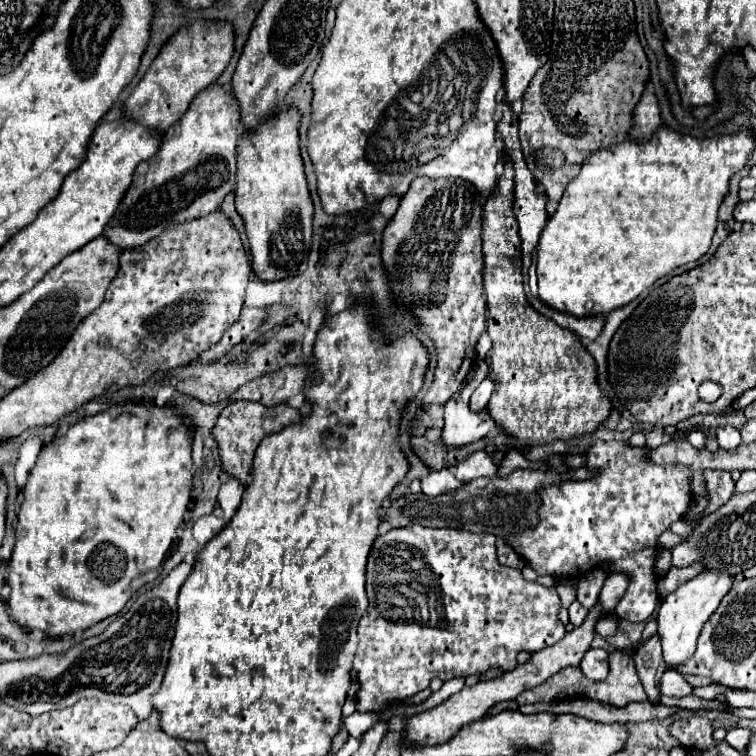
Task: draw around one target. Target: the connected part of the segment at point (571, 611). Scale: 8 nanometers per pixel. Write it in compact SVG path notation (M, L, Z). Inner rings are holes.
M574 601L568 608L569 622L578 627L581 625L581 616L587 616L588 613L589 610L583 608L579 602Z

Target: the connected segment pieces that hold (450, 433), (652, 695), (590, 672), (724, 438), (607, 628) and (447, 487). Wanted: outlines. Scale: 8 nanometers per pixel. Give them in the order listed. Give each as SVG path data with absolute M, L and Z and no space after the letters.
M476 360L465 378L465 384L461 386L461 392L457 392L457 396L449 398L449 402L445 404L445 426L441 436L441 442L445 446L465 446L501 432L501 426L491 420L491 414L487 410L473 412L469 408L471 394L489 373L488 364L483 360Z
M651 636L645 640L637 652L635 652L635 668L641 678L641 684L649 696L651 704L657 704L659 700L659 680L661 674L667 670L663 652L661 652L661 638Z
M591 648L583 656L579 668L589 680L605 680L609 672L609 656L601 648Z
M725 426L725 428L717 428L715 430L717 434L717 442L723 450L733 450L741 444L741 436L739 436L739 430L733 428L733 426Z
M608 614L596 624L596 633L602 637L611 637L617 631L617 620L614 614Z
M439 470L439 472L431 472L427 478L421 480L421 490L427 496L441 496L445 492L453 492L461 488L461 484L463 482L457 480L451 470Z

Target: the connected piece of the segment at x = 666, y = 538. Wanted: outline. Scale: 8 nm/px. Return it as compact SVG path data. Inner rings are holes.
M664 532L659 538L659 542L657 542L655 548L659 549L667 549L671 550L671 548L675 548L675 544L681 544L681 536L677 536L677 534L673 534L673 532Z

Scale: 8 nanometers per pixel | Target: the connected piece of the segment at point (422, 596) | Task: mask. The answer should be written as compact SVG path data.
M411 524L393 528L379 536L367 560L369 608L359 624L359 648L353 660L359 692L357 712L377 712L393 704L403 704L417 692L429 688L433 678L451 680L485 672L489 666L513 670L519 652L537 652L559 642L565 626L557 618L561 608L555 588L545 588L523 580L519 570L501 566L495 552L493 534L471 534L457 528L425 528Z

